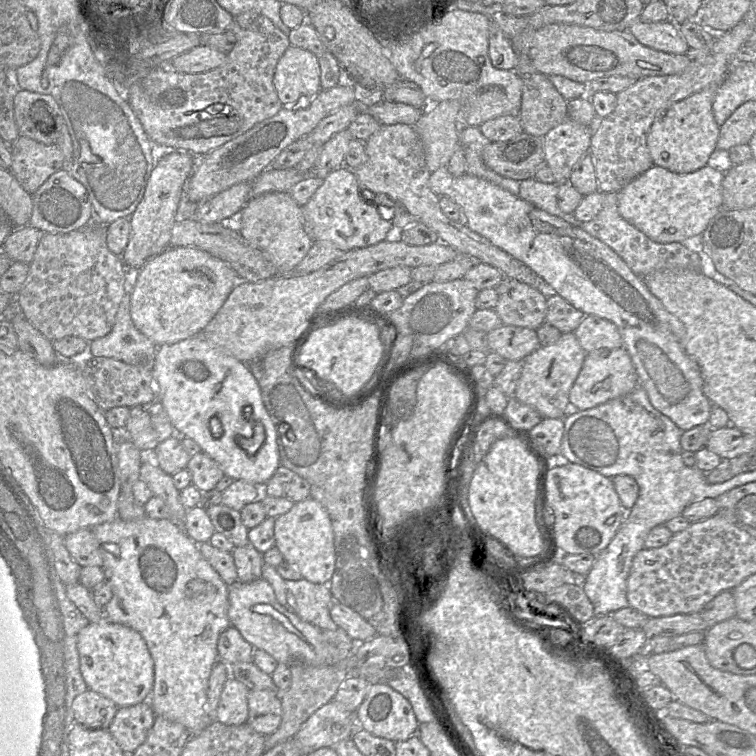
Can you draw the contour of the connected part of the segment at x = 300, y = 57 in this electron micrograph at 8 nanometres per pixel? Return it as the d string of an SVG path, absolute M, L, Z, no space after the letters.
M290 45L276 65L273 85L285 108L301 108L322 90L318 57Z

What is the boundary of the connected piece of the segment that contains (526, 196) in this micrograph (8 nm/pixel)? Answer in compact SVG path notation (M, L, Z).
M530 178L520 181L519 197L535 207L555 215L566 222L580 226L573 213L564 213L558 206L559 184L543 183Z

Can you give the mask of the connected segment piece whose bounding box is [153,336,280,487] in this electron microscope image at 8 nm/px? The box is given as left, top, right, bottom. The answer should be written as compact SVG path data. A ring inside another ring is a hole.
M193 336L173 344L165 344L162 346L158 346L155 359L153 361L153 378L157 383L157 390L158 390L158 398L156 400L158 400L162 404L163 409L165 410L174 428L175 434L179 435L182 438L190 438L194 442L196 442L201 448L201 451L207 454L211 459L213 459L218 464L218 466L223 471L223 474L232 478L234 481L243 480L252 483L254 485L257 485L259 487L263 487L269 481L269 479L273 476L277 468L280 466L279 451L276 442L276 430L267 412L267 409L263 403L261 390L258 385L258 382L253 376L247 364L227 354L222 348L219 348L212 343L209 343L205 338ZM245 406L252 407L252 411L250 413L250 419L260 422L264 427L264 435L265 435L264 441L254 455L249 455L245 449L243 449L238 445L238 440L237 440L238 437L245 436L245 438L250 439L247 441L255 441L255 443L258 442L258 434L254 432L253 425L251 425L251 420L248 419L247 416L248 414L244 414L243 412L243 408Z

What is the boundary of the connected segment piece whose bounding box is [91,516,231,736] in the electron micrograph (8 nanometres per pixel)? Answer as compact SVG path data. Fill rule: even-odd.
M147 516L133 521L124 521L115 518L110 522L93 527L92 532L97 539L103 559L102 569L105 573L105 582L112 587L113 596L104 608L105 619L112 623L122 624L137 631L145 640L154 663L154 683L149 704L155 716L161 716L173 722L182 724L191 736L196 735L208 727L212 719L206 713L207 688L209 677L214 664L219 661L217 641L219 635L231 623L228 619L228 586L223 582L218 573L205 560L199 551L199 544L195 543L183 530L182 526L174 524L169 519L152 519Z

